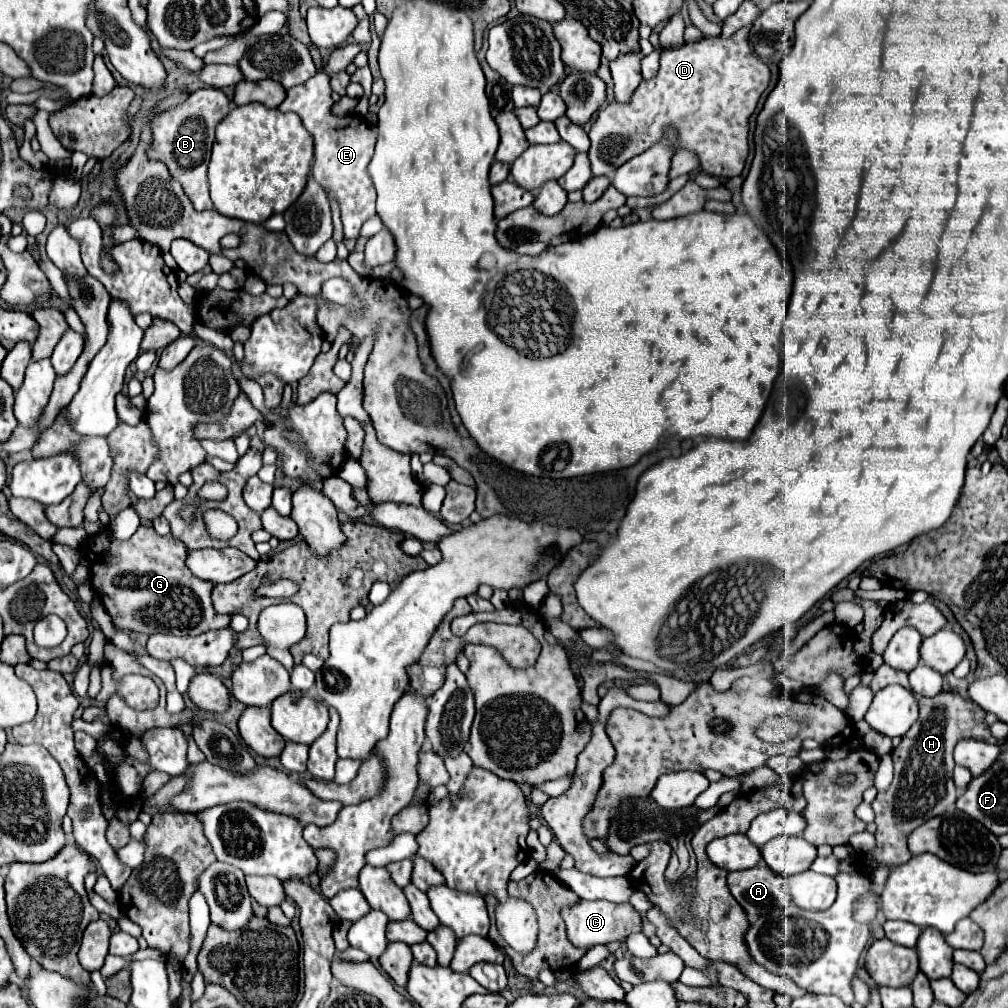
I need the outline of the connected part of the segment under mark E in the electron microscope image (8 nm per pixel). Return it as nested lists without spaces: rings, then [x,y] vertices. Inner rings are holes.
[[[316,73],[302,85],[296,85],[286,91],[286,99],[278,107],[280,111],[294,111],[302,117],[304,127],[314,135],[316,141],[316,161],[312,167],[312,177],[332,193],[340,205],[344,237],[358,239],[362,223],[374,213],[376,191],[366,173],[366,167],[374,155],[376,145],[376,129],[360,115],[350,113],[344,117],[336,117],[332,113],[332,89],[326,73]]]

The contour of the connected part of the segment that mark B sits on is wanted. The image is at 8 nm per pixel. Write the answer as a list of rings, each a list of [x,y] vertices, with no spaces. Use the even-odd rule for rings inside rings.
[[[204,87],[194,91],[180,107],[156,115],[150,121],[152,129],[152,145],[148,147],[148,159],[162,161],[172,177],[182,183],[184,193],[190,197],[192,205],[196,211],[204,211],[212,207],[210,195],[208,195],[208,157],[210,157],[210,147],[214,143],[214,129],[220,119],[224,119],[230,111],[230,101],[228,97],[216,89],[216,87]]]

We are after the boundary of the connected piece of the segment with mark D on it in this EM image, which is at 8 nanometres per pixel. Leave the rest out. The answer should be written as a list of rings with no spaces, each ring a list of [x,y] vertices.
[[[744,27],[736,31],[730,39],[726,37],[704,37],[694,43],[684,43],[676,49],[664,49],[660,57],[660,71],[654,79],[642,81],[632,95],[630,103],[610,103],[598,113],[598,119],[592,123],[590,141],[592,147],[588,151],[592,173],[594,175],[612,175],[620,165],[628,159],[640,155],[650,145],[654,145],[668,127],[678,129],[678,147],[690,149],[698,153],[700,167],[714,177],[736,177],[744,169],[744,161],[748,157],[748,117],[754,113],[756,103],[770,81],[770,69],[760,57],[754,57],[746,37],[748,29]]]

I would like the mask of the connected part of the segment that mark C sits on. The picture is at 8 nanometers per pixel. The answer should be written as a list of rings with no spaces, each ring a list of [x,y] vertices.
[[[578,899],[574,905],[568,905],[562,909],[562,919],[566,923],[568,939],[576,947],[590,949],[594,945],[608,945],[612,941],[624,941],[630,933],[642,931],[642,917],[632,905],[616,905],[610,901],[584,901]]]

